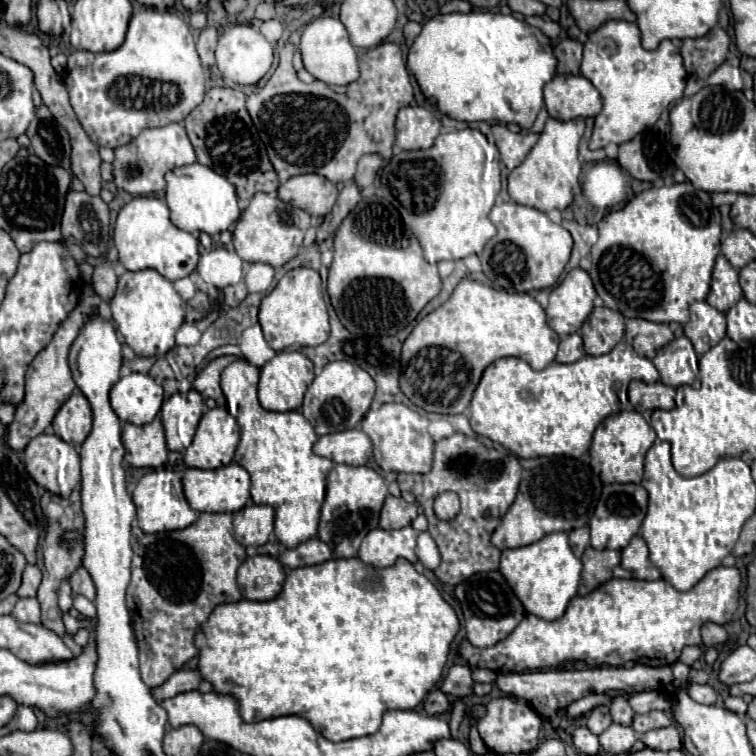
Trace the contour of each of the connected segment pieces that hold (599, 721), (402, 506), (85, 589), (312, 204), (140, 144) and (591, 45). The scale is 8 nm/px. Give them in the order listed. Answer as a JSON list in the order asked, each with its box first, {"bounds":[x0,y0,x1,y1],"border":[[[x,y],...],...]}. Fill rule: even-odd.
[{"bounds":[586,705,612,735],"border":[[[606,705],[602,707],[594,707],[588,715],[588,721],[586,721],[586,727],[594,733],[594,735],[600,735],[604,729],[608,729],[608,725],[612,723],[612,717],[610,717],[610,711]]]},{"bounds":[380,495,416,529],"border":[[[388,495],[380,513],[380,527],[382,529],[402,529],[412,523],[416,517],[416,505],[406,503],[402,497]]]},{"bounds":[69,566,96,601],"border":[[[81,566],[70,577],[69,583],[75,594],[84,594],[86,598],[93,601],[96,596],[96,589],[88,571]]]},{"bounds":[278,173,338,217],"border":[[[306,173],[290,177],[286,183],[282,183],[278,187],[278,197],[308,211],[310,215],[324,217],[326,213],[330,213],[338,197],[338,189],[324,177],[316,173]]]},{"bounds":[114,123,196,195],"border":[[[170,123],[166,127],[158,129],[146,129],[142,131],[134,143],[118,147],[114,159],[114,183],[118,189],[128,191],[130,195],[150,195],[160,193],[166,189],[164,175],[176,167],[184,167],[196,161],[196,153],[192,149],[192,143],[188,141],[186,129],[180,123]],[[132,145],[136,151],[132,151]]]},{"bounds":[582,21,686,149],"border":[[[606,21],[588,35],[584,43],[582,75],[600,91],[602,111],[596,115],[590,149],[602,149],[608,143],[624,143],[652,127],[662,109],[682,99],[686,87],[686,69],[680,49],[672,41],[662,41],[656,51],[646,51],[640,43],[640,29],[630,21]]]}]

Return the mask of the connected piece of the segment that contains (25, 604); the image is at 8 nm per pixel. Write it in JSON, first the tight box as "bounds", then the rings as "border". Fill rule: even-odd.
{"bounds":[12,599,40,623],"border":[[[18,599],[12,617],[20,623],[40,623],[40,603],[36,599]]]}

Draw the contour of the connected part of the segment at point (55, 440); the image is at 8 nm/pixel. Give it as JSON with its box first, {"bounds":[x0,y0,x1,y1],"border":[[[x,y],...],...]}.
{"bounds":[24,433,81,498],"border":[[[42,433],[26,445],[24,465],[26,465],[26,471],[30,473],[30,477],[40,487],[44,487],[46,491],[64,498],[70,497],[73,489],[81,480],[79,449],[70,445],[70,443],[66,443],[66,441],[62,441],[58,435],[52,435],[52,433]]]}

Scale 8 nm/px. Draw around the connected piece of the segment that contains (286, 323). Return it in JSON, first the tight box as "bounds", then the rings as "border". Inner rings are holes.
{"bounds":[258,267,330,351],"border":[[[298,267],[288,271],[278,285],[268,293],[258,311],[258,323],[264,331],[264,339],[274,351],[282,351],[292,345],[308,347],[308,345],[320,345],[328,339],[330,325],[328,325],[328,309],[324,303],[322,293],[322,281],[318,271]]]}

